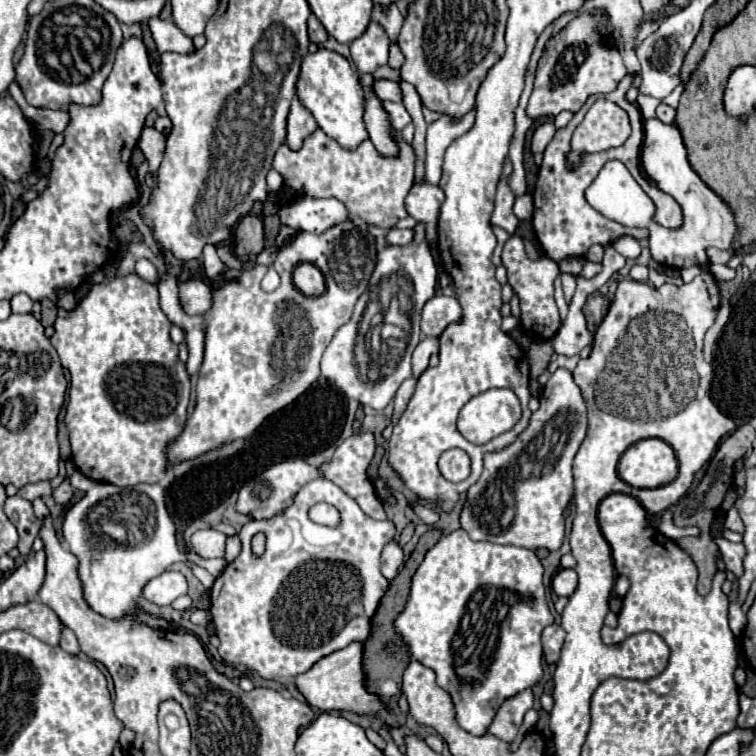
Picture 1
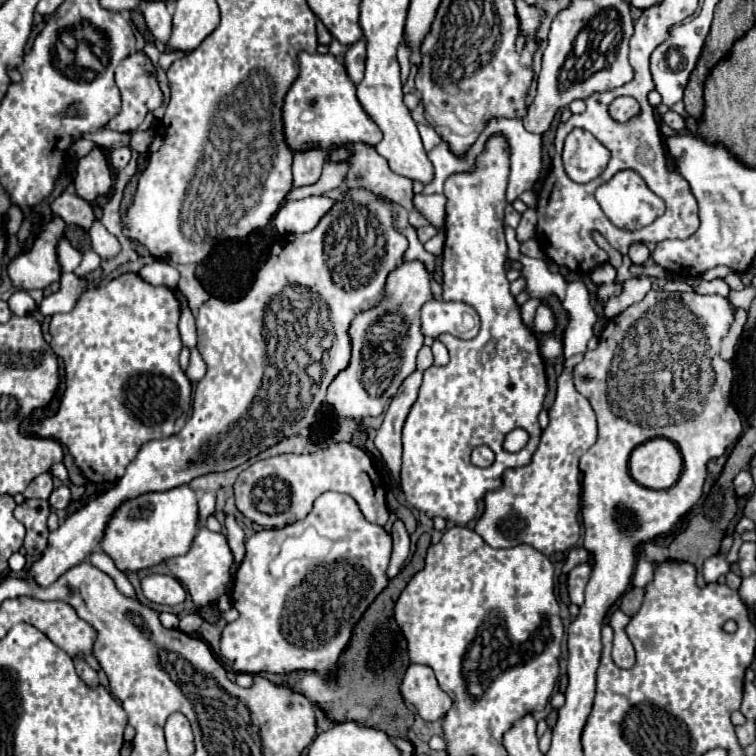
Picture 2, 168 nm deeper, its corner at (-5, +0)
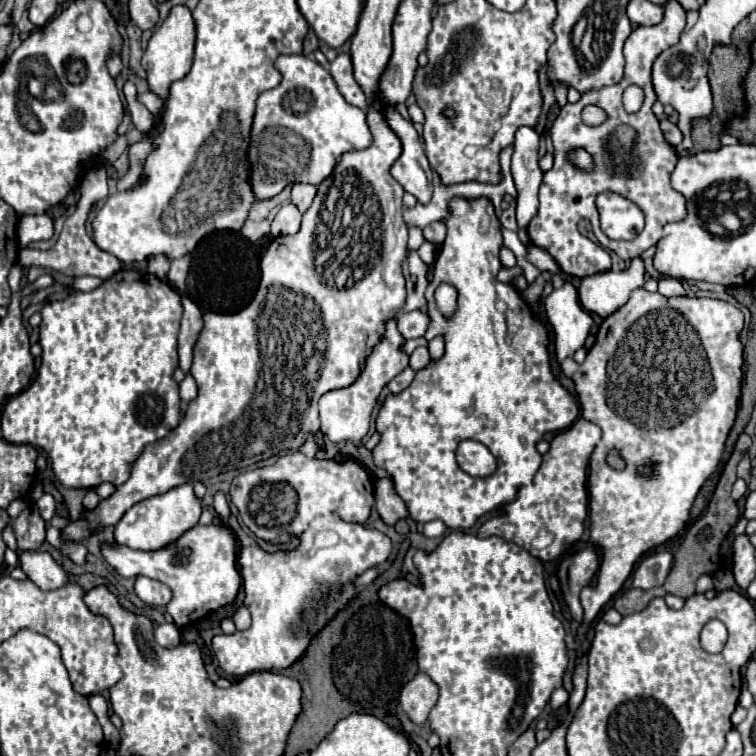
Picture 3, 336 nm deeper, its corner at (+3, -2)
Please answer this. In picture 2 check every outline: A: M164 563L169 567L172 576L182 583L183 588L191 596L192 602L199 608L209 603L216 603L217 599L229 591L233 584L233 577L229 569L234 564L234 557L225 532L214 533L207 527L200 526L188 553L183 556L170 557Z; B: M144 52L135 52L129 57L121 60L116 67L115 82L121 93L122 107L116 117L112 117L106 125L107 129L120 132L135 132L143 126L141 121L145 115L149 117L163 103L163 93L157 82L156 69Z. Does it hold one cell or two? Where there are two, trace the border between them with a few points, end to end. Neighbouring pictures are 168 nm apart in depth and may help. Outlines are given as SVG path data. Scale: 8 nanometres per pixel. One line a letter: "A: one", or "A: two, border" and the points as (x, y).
A: one
B: one

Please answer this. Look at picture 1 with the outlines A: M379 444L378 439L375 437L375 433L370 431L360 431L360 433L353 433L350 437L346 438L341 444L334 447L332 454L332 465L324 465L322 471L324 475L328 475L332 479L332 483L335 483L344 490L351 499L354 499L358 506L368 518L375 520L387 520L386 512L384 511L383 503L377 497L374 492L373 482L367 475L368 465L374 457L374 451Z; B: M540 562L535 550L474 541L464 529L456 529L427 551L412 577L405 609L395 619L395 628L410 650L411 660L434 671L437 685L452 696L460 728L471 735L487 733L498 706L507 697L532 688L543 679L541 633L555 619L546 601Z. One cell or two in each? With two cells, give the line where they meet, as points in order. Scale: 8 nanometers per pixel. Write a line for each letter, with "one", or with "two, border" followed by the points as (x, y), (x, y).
A: one
B: one

